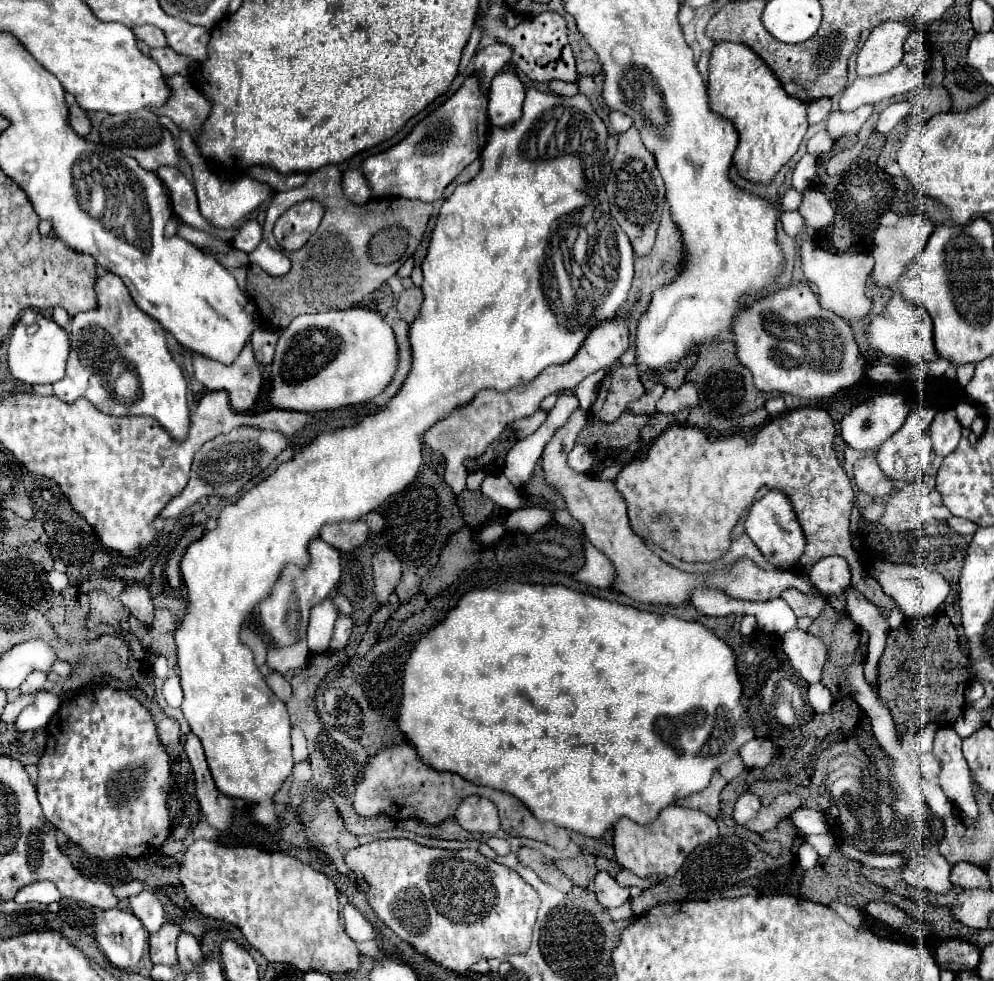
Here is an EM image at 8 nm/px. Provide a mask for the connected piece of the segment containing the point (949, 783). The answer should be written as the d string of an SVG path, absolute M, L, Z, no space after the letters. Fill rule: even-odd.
M944 727L942 731L936 733L932 753L940 763L940 785L946 797L954 805L958 805L968 817L976 817L978 809L970 787L972 777L960 745L962 739L950 727Z

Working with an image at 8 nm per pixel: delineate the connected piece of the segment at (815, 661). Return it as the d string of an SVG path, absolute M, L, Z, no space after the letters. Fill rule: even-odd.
M784 633L782 647L802 679L806 679L808 683L818 683L822 679L822 669L828 661L828 647L818 637L812 637L808 633Z

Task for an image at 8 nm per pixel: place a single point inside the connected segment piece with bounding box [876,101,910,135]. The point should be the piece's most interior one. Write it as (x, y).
(893, 114)

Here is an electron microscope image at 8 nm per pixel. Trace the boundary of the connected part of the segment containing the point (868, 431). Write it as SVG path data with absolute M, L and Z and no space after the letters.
M884 395L884 399L872 399L868 403L852 407L842 419L842 439L856 451L876 451L892 433L896 433L908 417L902 395Z

